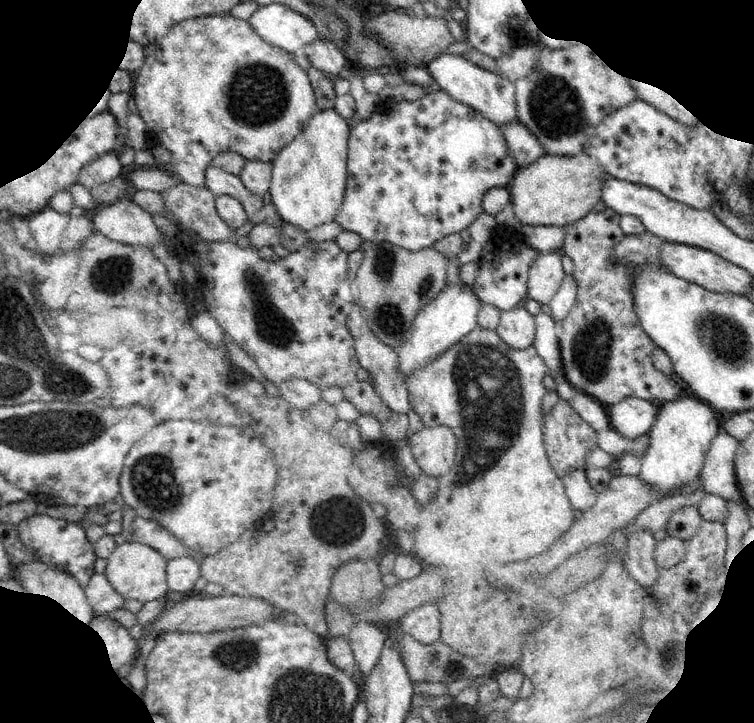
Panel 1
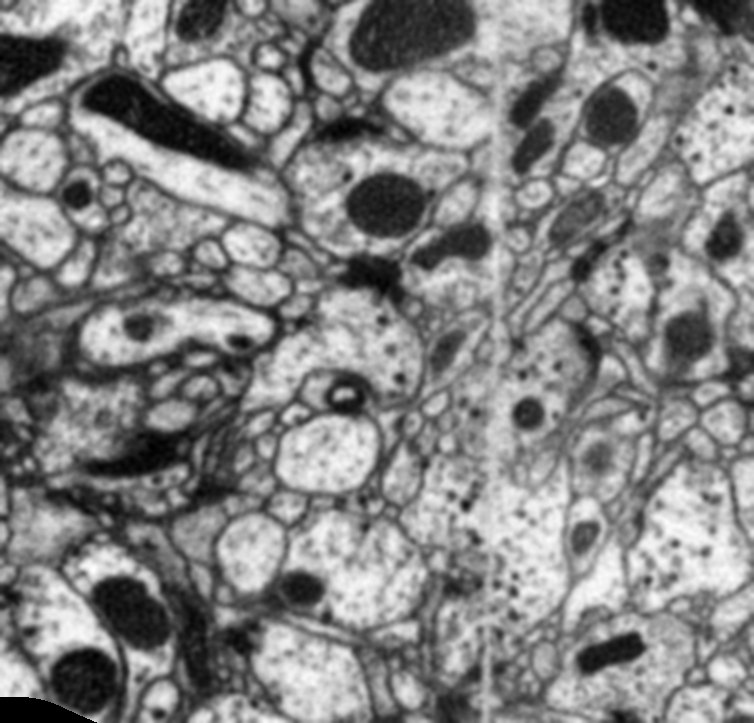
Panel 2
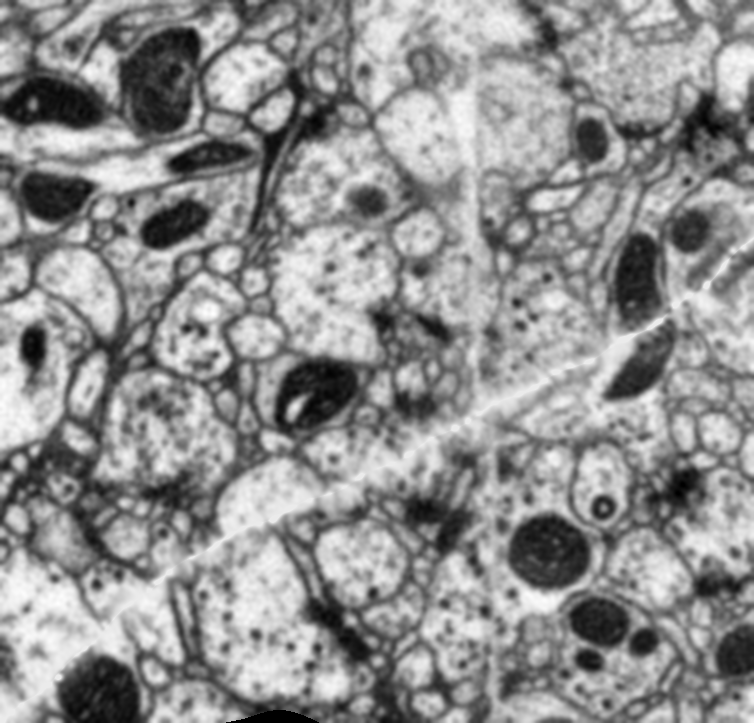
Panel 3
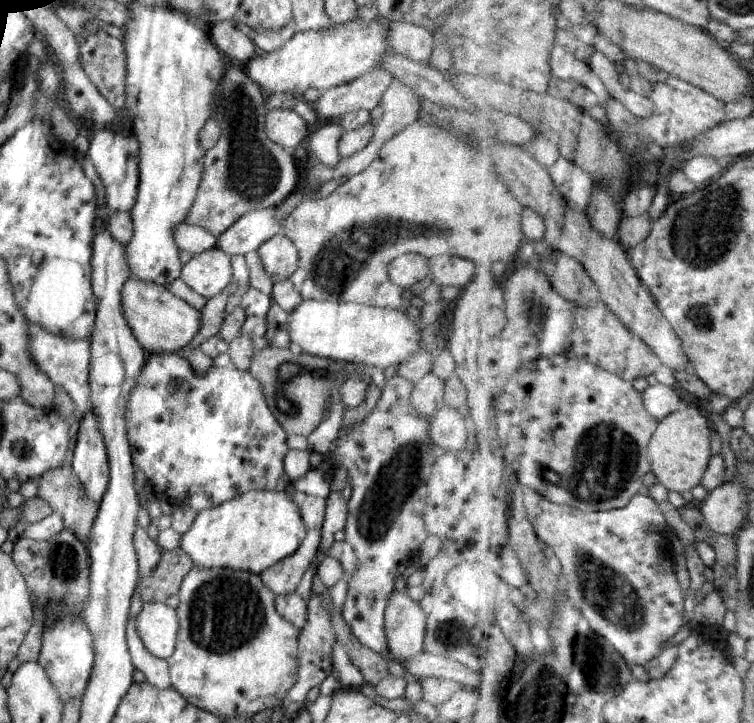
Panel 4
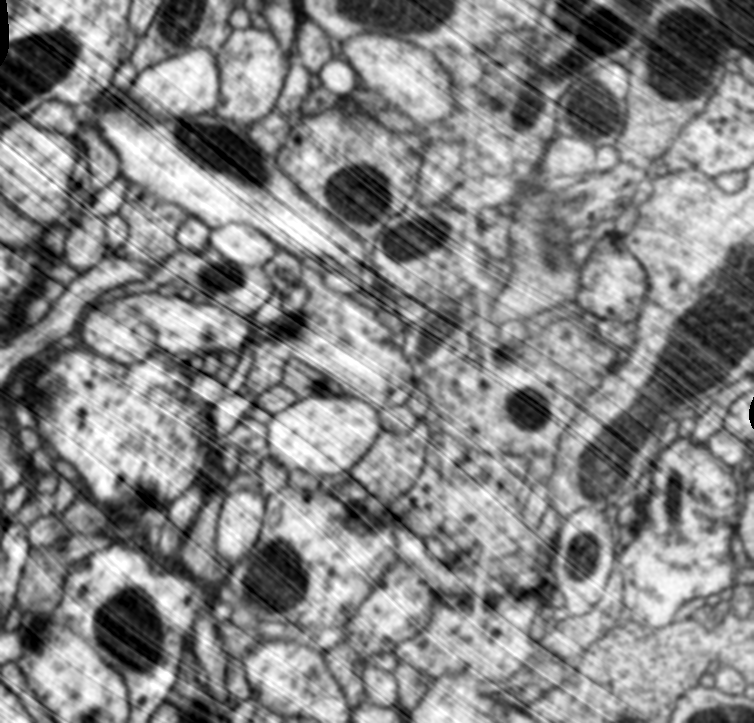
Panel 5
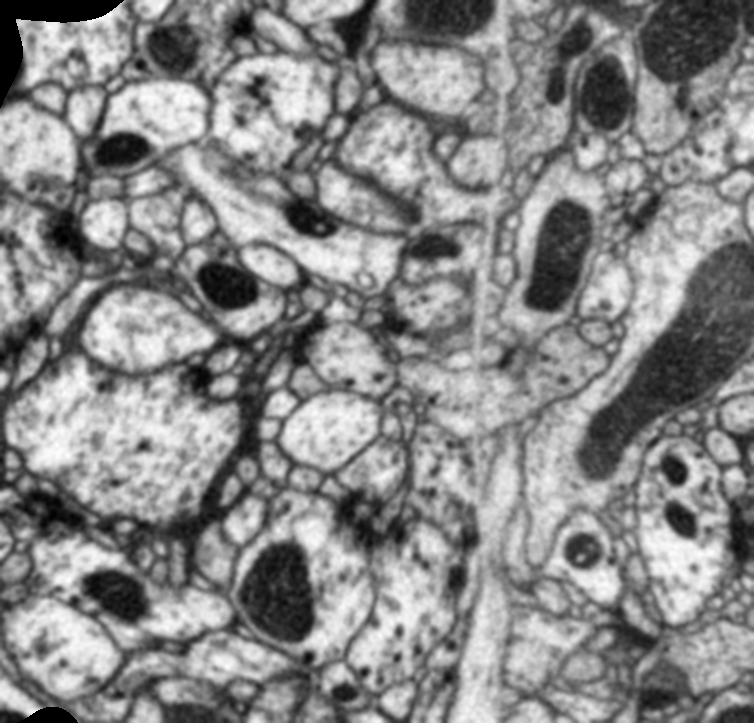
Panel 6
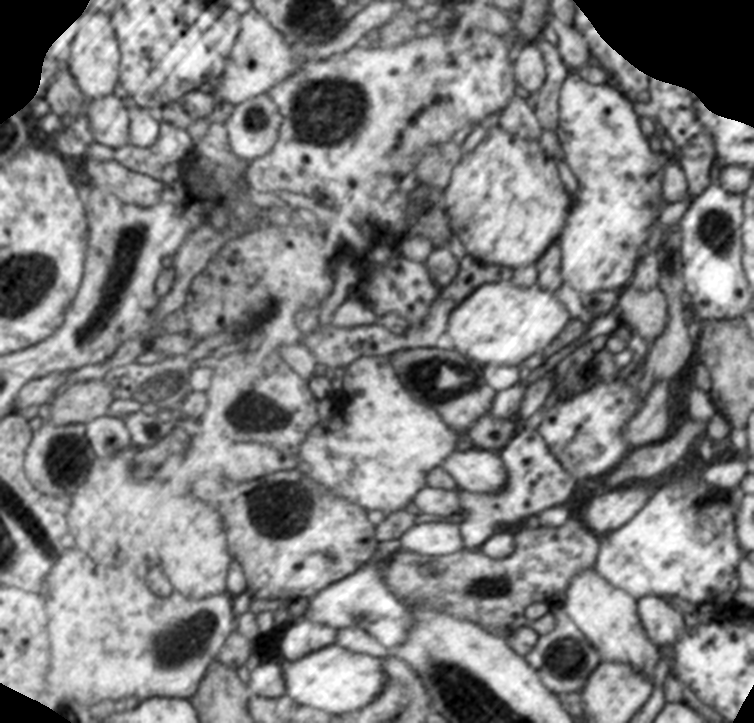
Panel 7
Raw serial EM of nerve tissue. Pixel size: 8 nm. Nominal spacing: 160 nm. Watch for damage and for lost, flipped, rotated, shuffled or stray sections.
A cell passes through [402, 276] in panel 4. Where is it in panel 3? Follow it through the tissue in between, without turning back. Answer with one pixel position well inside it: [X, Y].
[419, 233]

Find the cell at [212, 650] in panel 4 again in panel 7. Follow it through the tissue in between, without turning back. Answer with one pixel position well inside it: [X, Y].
[600, 129]

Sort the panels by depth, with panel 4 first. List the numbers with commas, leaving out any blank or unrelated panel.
4, 1, 3, 7, 2, 5, 6

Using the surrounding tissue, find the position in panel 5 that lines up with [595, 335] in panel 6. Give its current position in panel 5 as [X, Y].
[607, 327]

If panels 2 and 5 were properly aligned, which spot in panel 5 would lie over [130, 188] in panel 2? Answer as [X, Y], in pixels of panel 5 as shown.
[119, 197]

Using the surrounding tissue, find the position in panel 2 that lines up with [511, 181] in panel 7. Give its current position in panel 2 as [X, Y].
[372, 586]

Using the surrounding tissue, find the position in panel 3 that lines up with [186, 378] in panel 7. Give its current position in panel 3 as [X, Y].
[527, 257]

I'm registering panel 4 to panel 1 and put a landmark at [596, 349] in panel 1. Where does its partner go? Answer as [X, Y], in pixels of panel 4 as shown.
[245, 186]

